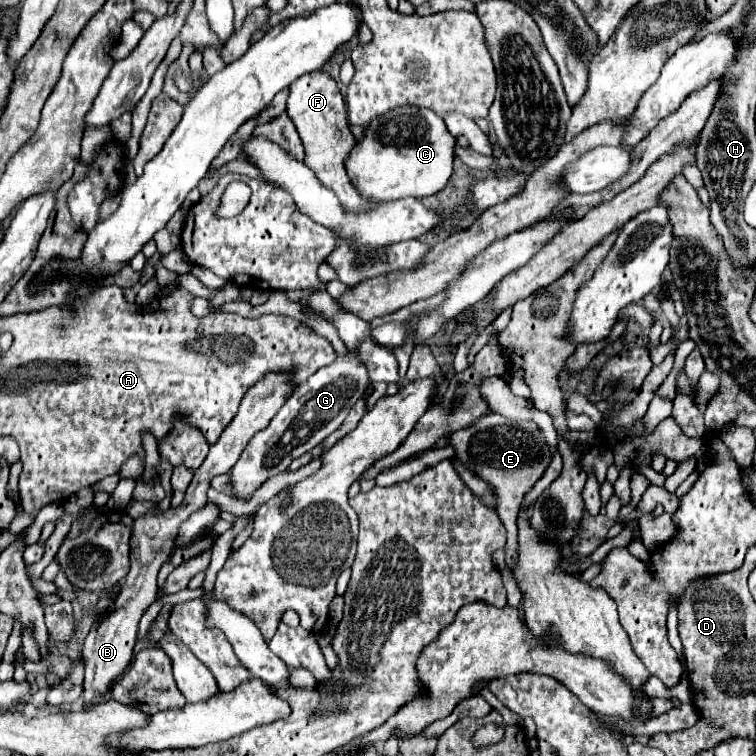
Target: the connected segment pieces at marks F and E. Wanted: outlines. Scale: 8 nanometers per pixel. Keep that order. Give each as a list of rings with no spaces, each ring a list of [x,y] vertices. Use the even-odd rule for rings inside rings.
[[[323,71],[299,77],[295,83],[291,83],[287,115],[295,123],[301,143],[305,147],[305,163],[307,167],[311,167],[311,171],[315,171],[315,175],[319,175],[319,181],[327,183],[327,187],[331,187],[335,195],[339,195],[343,207],[371,207],[367,199],[359,199],[359,191],[351,187],[347,171],[343,171],[343,155],[351,151],[351,147],[355,145],[355,137],[349,131],[347,109],[337,89],[337,83]]]
[[[499,413],[483,415],[471,427],[459,429],[451,437],[451,447],[455,449],[455,457],[467,463],[471,471],[483,475],[491,487],[495,487],[495,495],[499,499],[499,517],[507,529],[507,543],[505,543],[505,563],[513,569],[517,557],[517,513],[521,507],[521,499],[533,489],[533,485],[543,477],[545,469],[551,463],[551,449],[545,443],[543,433],[533,421],[527,423],[511,423],[505,421]]]

